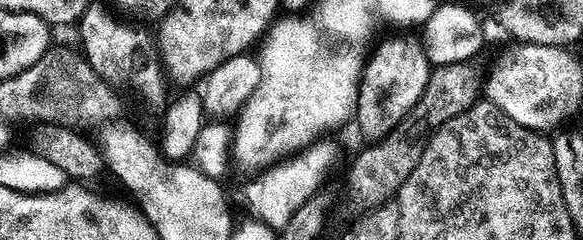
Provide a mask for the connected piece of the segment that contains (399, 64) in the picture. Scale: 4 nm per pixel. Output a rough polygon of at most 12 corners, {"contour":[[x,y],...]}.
{"contour":[[419,39],[375,49],[355,119],[385,137],[411,114],[430,73]]}

